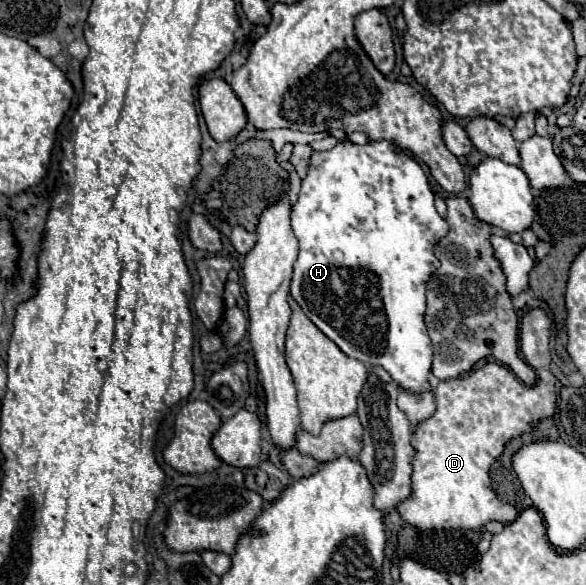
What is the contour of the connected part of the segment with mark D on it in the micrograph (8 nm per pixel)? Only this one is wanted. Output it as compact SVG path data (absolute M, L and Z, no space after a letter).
M530 310L520 324L520 352L526 364L536 370L534 386L522 384L522 380L518 380L510 368L498 362L488 362L486 366L470 372L464 378L440 380L436 384L434 396L438 402L438 410L428 420L422 420L422 424L416 424L412 434L412 446L416 448L416 456L412 462L412 492L396 506L396 512L404 522L418 530L478 530L492 520L498 520L502 524L510 524L516 520L518 510L508 502L498 500L498 496L494 496L494 490L490 488L490 466L502 454L502 448L510 438L528 432L540 418L554 414L556 378L550 374L548 368L552 360L548 342L550 320L546 312Z

